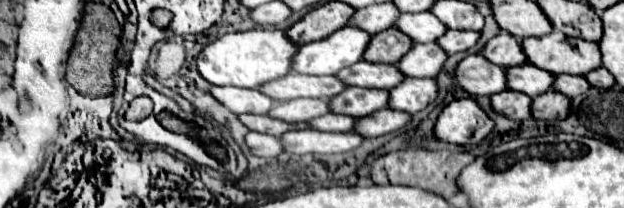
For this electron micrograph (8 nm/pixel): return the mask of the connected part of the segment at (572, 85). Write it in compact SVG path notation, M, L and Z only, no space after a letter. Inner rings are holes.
M560 74L560 76L556 76L556 80L554 80L554 90L566 94L568 98L580 96L580 94L584 94L588 88L590 88L590 84L588 84L588 80L586 80L584 76Z

